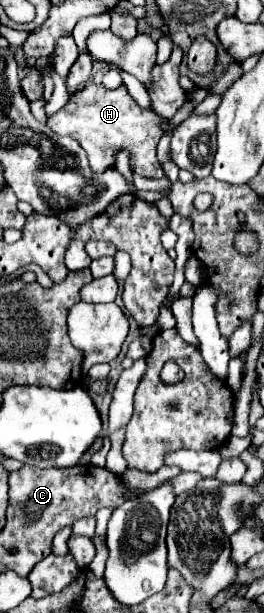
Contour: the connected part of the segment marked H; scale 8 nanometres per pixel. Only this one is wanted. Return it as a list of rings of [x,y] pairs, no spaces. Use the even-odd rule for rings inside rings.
[[[90,84],[90,88],[76,90],[66,106],[52,114],[46,122],[52,132],[74,138],[88,154],[88,162],[94,172],[106,170],[114,162],[118,148],[128,148],[136,174],[144,178],[164,178],[164,170],[156,160],[156,142],[162,136],[160,116],[152,110],[144,110],[128,94],[126,86],[108,90],[102,84]]]

